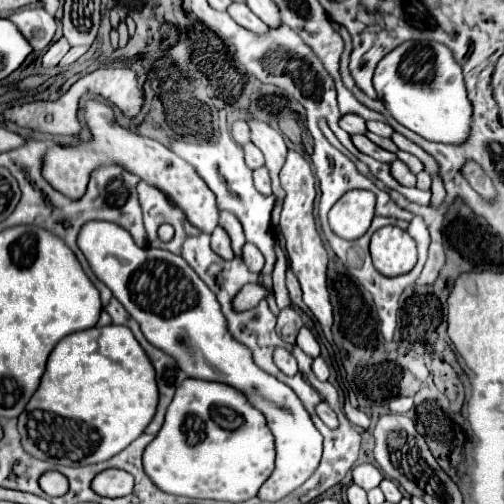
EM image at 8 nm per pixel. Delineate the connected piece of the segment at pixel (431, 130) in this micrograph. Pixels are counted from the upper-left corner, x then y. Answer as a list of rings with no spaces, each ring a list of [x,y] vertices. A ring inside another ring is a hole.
[[[404,41],[374,71],[374,89],[390,115],[410,131],[436,143],[462,143],[468,137],[472,107],[466,97],[462,69],[446,45],[436,41]]]

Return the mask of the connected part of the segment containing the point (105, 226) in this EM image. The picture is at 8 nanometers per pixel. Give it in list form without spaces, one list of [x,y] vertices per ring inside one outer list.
[[[88,221],[82,225],[78,247],[94,275],[112,291],[130,317],[138,321],[144,337],[156,349],[174,357],[178,367],[192,379],[226,383],[238,389],[266,417],[276,441],[276,467],[260,487],[258,499],[274,503],[306,483],[322,459],[322,435],[314,427],[302,401],[298,401],[298,395],[286,383],[258,369],[250,357],[250,349],[230,337],[218,299],[194,269],[170,251],[140,249],[126,229],[106,221]]]

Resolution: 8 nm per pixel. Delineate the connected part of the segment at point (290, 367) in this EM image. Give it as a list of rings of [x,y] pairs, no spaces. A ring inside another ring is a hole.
[[[284,347],[274,349],[274,363],[286,375],[296,375],[298,373],[298,365],[296,365],[292,353],[288,349],[284,349]]]

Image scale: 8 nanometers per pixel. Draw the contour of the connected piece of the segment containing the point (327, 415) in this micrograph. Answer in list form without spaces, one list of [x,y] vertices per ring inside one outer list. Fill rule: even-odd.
[[[322,401],[318,407],[316,407],[316,413],[318,417],[330,427],[330,429],[338,429],[338,419],[336,419],[336,413]]]

